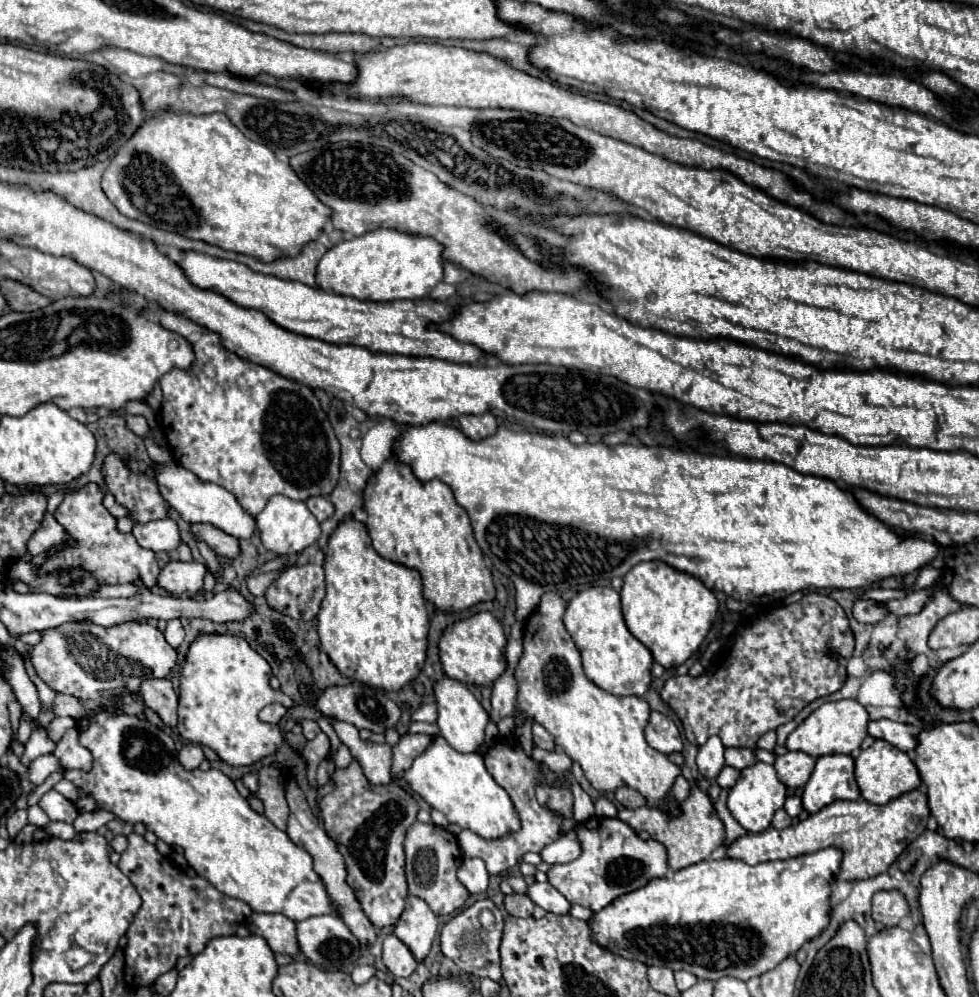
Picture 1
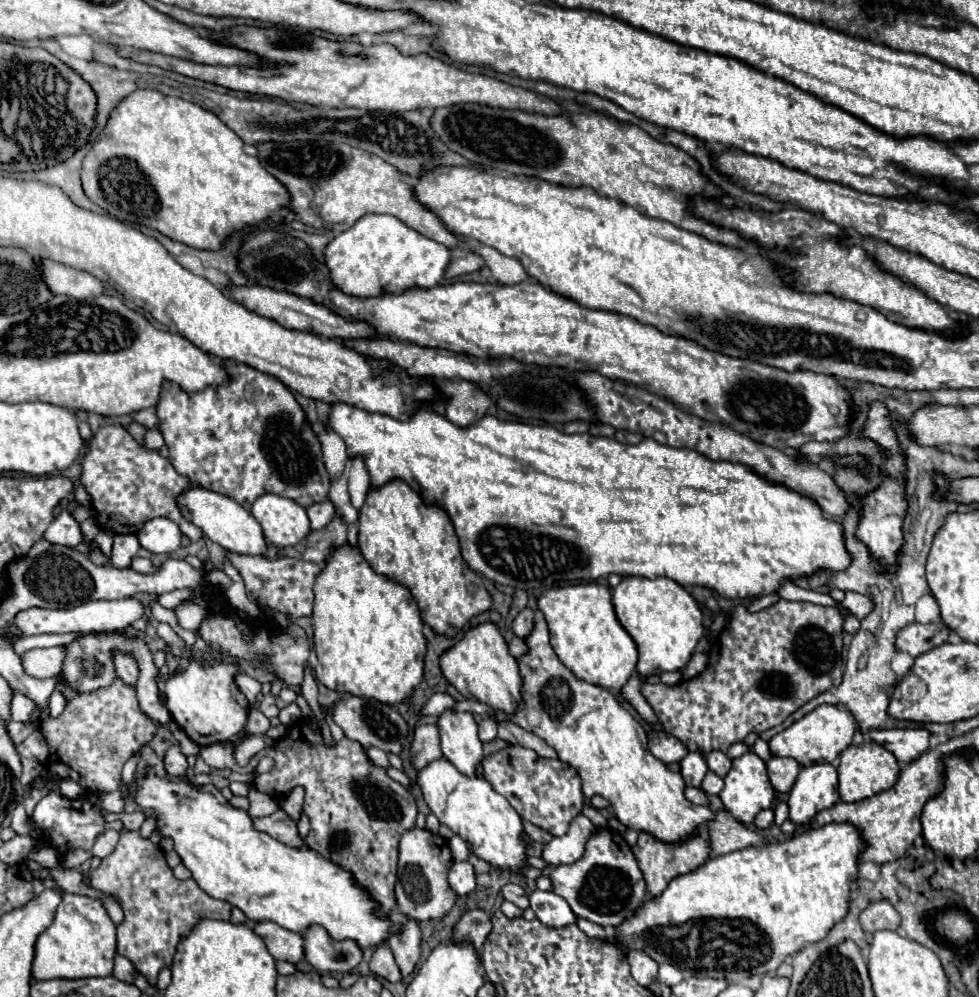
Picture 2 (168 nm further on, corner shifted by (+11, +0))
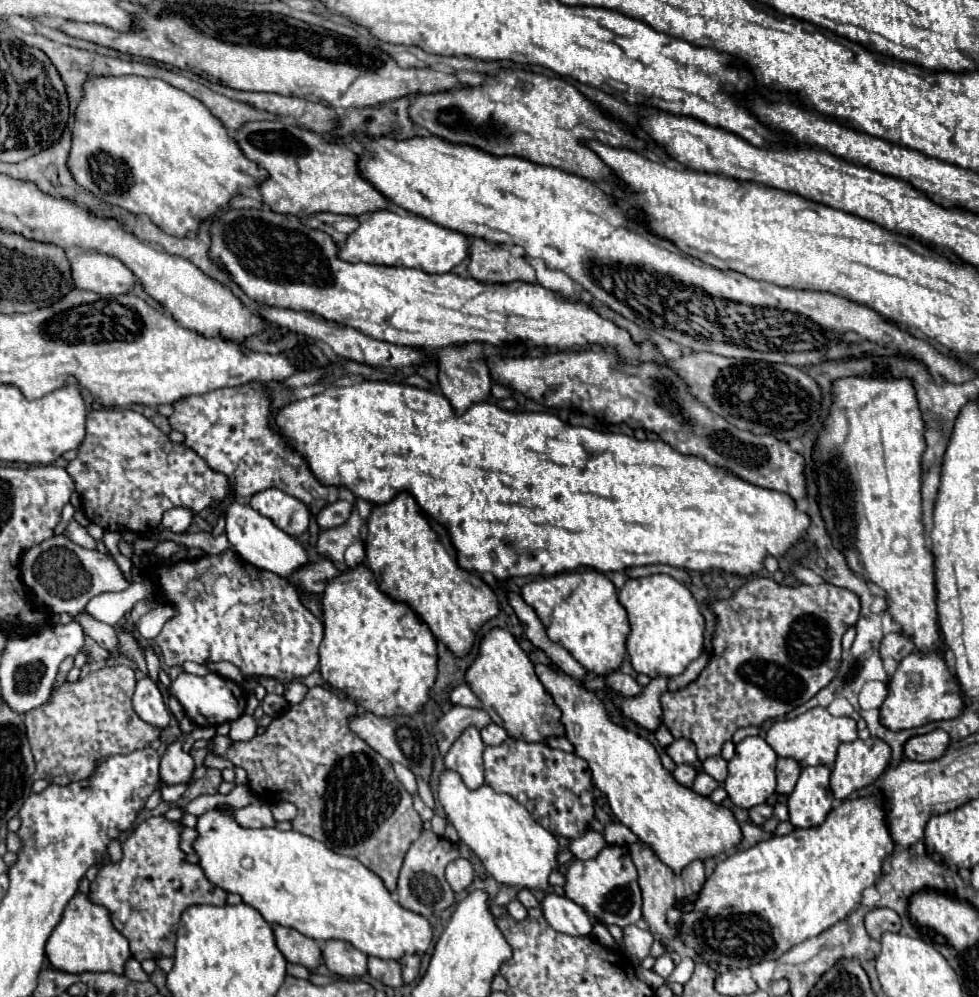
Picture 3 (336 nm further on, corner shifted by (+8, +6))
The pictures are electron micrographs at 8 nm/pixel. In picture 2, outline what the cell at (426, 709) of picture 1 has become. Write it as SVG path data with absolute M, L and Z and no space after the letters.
M436 693L428 699L428 703L424 705L422 713L424 715L440 715L444 713L446 709L450 709L454 705L454 699L448 695L448 693Z

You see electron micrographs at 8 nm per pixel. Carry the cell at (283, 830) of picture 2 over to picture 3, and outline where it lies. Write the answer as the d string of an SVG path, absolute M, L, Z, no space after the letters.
M265 801L251 803L243 809L233 809L235 821L241 827L275 827L277 821L273 819L273 813Z

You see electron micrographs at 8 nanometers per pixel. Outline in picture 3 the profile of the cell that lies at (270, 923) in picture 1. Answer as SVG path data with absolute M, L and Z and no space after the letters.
M273 925L273 933L275 933L277 947L287 961L303 965L307 969L313 969L319 965L321 945L315 939L305 937L299 931L283 925Z

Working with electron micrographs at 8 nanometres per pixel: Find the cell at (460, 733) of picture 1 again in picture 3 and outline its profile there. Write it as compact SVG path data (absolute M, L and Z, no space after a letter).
M467 727L445 755L445 767L457 771L471 789L483 785L483 751L485 743L477 727Z

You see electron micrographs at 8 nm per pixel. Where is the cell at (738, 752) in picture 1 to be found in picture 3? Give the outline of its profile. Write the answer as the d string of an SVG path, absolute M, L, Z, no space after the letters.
M721 755L709 757L707 761L703 761L703 771L715 777L719 783L723 783L727 779L727 761Z

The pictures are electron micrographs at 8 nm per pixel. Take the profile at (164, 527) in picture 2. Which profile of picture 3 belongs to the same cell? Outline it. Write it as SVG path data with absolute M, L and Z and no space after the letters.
M175 507L175 509L169 509L167 513L163 513L163 519L161 523L157 525L155 531L171 531L171 533L185 533L187 527L191 525L191 511L187 509L181 509L181 507Z

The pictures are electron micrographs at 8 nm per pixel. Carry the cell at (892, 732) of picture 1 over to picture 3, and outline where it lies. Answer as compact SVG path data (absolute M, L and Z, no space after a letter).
M935 729L931 733L907 739L903 745L903 753L907 759L913 761L933 761L945 753L949 743L951 743L949 735L943 729Z

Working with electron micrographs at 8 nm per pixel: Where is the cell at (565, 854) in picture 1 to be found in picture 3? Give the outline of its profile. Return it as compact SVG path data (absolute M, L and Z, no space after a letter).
M585 829L585 833L581 837L569 839L567 849L577 857L577 859L593 859L603 847L607 845L605 837L595 831L595 829Z

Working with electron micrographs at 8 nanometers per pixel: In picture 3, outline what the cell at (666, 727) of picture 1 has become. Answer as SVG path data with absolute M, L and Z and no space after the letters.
M675 739L671 745L665 747L665 753L677 763L689 763L689 765L695 765L697 769L701 769L701 763L697 759L697 751L695 751L695 745L691 739Z

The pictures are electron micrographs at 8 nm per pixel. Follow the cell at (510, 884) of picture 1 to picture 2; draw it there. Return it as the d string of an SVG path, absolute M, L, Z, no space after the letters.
M508 883L502 887L502 895L506 901L512 901L514 905L518 905L520 909L526 909L528 907L528 895L524 893L524 889L520 885L514 885L514 883Z

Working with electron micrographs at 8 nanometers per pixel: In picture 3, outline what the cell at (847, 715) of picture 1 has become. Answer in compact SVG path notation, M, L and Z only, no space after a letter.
M813 707L807 713L789 719L789 721L775 721L767 731L767 743L779 757L791 757L801 767L809 765L827 765L833 767L837 749L841 743L857 739L857 725L851 717L835 717L825 707Z

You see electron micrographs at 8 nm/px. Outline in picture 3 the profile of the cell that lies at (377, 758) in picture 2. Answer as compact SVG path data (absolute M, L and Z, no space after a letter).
M393 763L393 769L395 769L397 779L405 785L405 789L407 789L409 793L415 793L417 783L415 783L415 775L411 773L411 769L409 769L409 767L405 767L405 765L401 765L401 763Z

